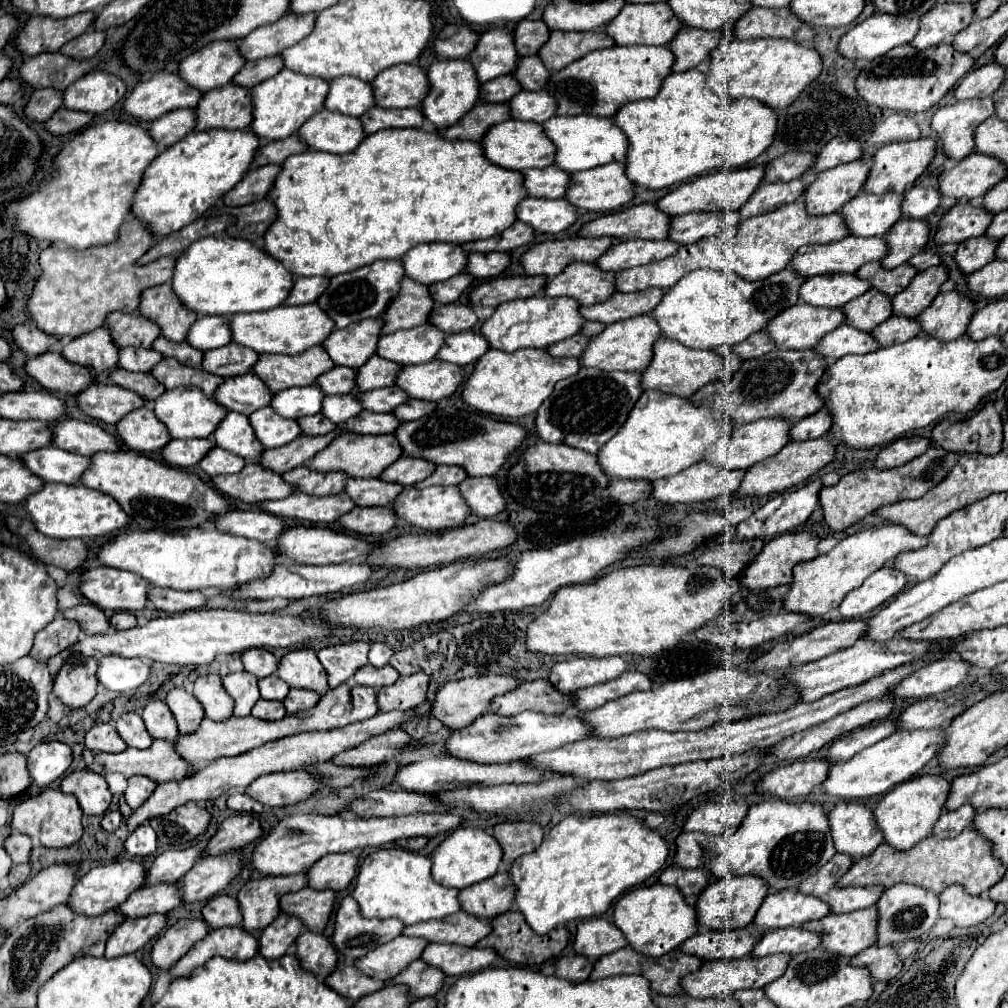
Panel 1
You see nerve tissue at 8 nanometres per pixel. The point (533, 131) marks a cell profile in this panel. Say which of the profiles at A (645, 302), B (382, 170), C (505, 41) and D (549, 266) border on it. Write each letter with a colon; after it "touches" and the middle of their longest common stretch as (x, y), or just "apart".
A: apart
B: touches (496, 164)
C: apart
D: apart

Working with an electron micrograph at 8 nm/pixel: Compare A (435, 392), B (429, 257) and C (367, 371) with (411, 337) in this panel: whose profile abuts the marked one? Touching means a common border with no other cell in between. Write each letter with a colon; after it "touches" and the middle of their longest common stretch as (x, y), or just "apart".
A: touches (417, 364)
B: apart
C: touches (388, 360)

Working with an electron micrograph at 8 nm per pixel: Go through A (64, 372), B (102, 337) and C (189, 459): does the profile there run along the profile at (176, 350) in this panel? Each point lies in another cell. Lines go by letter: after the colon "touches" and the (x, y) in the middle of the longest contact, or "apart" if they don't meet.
A: apart
B: apart
C: apart

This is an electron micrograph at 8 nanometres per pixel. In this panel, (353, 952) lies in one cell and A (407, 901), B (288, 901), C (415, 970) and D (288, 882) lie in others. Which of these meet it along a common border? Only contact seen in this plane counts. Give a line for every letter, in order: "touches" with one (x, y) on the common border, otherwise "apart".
A: touches (374, 917)
B: touches (332, 914)
C: apart
D: apart

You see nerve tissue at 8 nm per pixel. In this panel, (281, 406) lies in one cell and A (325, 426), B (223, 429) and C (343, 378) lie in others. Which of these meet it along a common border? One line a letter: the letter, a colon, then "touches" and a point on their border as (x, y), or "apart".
A: touches (308, 415)
B: apart
C: touches (319, 389)

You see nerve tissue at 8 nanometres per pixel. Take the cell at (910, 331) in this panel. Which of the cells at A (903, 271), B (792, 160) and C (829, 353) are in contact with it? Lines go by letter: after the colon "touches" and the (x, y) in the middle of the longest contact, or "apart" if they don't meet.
A: apart
B: apart
C: touches (874, 339)

